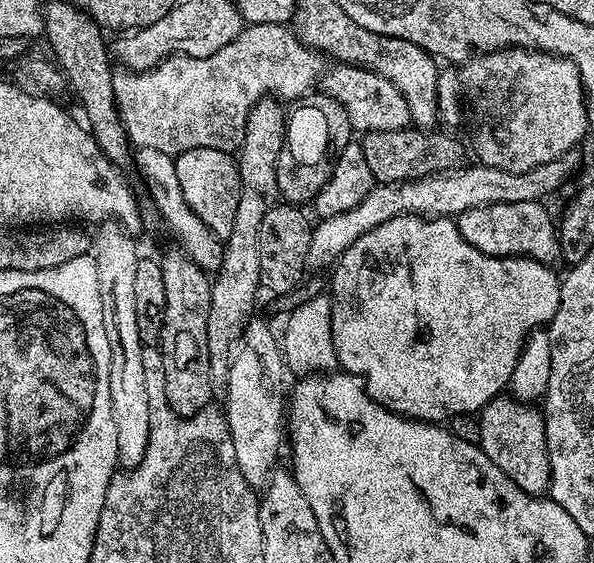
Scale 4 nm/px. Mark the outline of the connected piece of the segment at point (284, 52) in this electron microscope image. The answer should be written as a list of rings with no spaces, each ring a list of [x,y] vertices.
[[[250,23],[234,41],[230,41],[230,45],[222,45],[222,49],[218,49],[218,53],[210,53],[210,57],[171,55],[148,71],[117,70],[112,77],[112,89],[120,120],[133,148],[158,149],[173,157],[203,147],[232,153],[240,146],[246,117],[255,103],[267,95],[281,101],[299,100],[319,84],[325,70],[325,56],[298,41],[291,26]]]

